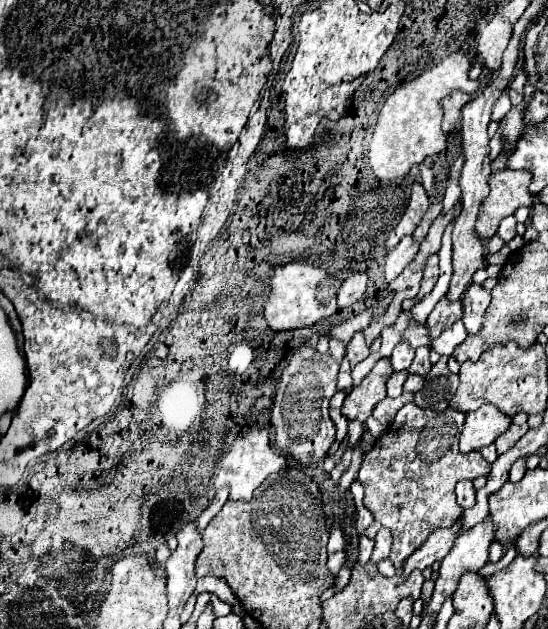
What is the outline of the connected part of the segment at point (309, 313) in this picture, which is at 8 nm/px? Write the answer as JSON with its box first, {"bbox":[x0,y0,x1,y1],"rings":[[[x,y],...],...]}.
{"bbox":[264,261,340,331],"rings":[[[292,261],[282,267],[276,267],[274,275],[270,279],[270,295],[264,303],[264,319],[272,331],[290,331],[290,329],[298,329],[298,327],[312,327],[320,319],[326,319],[338,311],[338,305],[336,305],[338,289],[340,289],[340,281],[334,275],[330,275],[328,271],[324,271],[322,267],[314,267],[314,265],[300,263],[300,261]]]}

